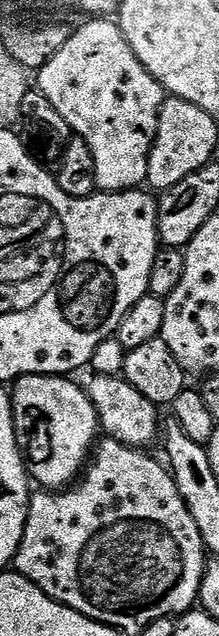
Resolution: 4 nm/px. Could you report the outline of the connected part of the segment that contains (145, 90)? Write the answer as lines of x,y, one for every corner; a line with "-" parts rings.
92,18
87,22
89,24
82,25
77,32
75,29
69,35
66,46
62,46
54,58
39,68
38,90
50,98
54,110
66,118
73,133
82,137
86,146
90,146
90,154
94,154
97,189
101,192
131,192
147,181
148,159
166,93
162,85
146,70
146,66
138,62
134,50
130,50
130,42
126,42
115,19

